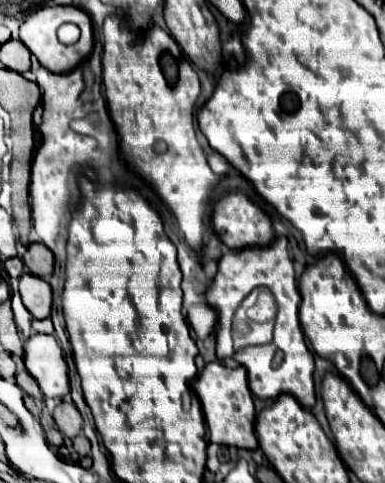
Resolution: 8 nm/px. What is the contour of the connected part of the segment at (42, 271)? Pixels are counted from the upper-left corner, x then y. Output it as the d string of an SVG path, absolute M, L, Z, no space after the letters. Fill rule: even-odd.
M30 244L26 248L26 254L22 256L22 262L30 270L30 274L38 278L46 278L54 272L54 254L42 244Z

